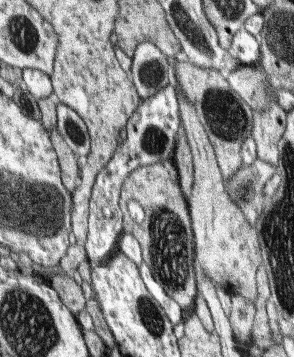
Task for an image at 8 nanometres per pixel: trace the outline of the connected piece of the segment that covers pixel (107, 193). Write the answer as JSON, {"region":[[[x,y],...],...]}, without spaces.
{"region":[[[173,85],[166,86],[153,97],[141,101],[141,105],[127,123],[127,139],[98,174],[93,197],[90,199],[89,235],[85,245],[91,268],[101,265],[119,251],[119,240],[124,233],[123,213],[119,205],[120,191],[127,175],[143,165],[171,159],[175,150],[177,130],[181,125],[178,101],[179,97]]]}

